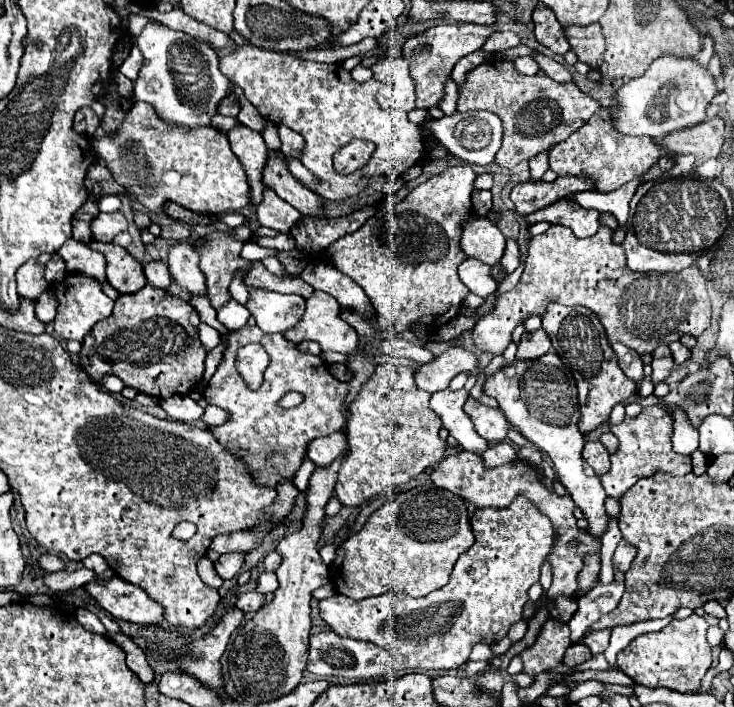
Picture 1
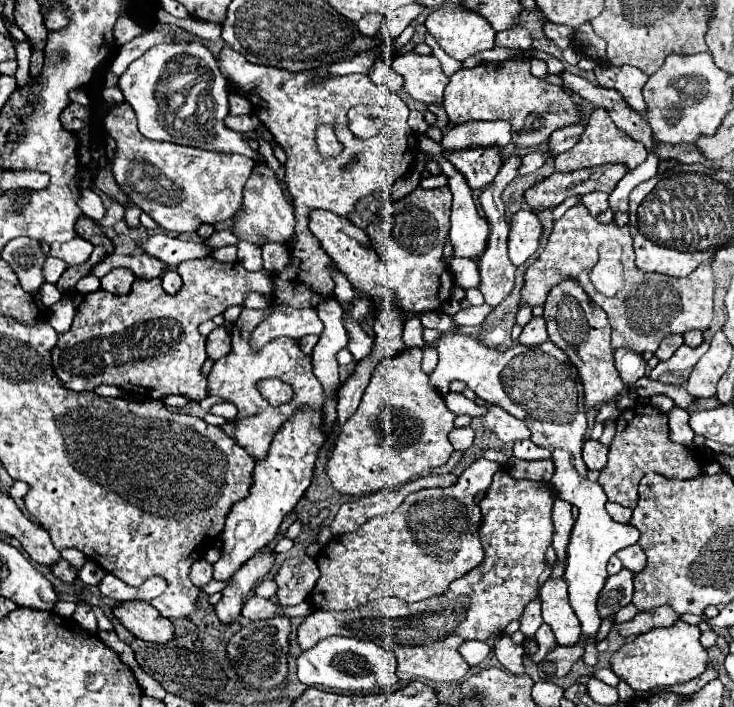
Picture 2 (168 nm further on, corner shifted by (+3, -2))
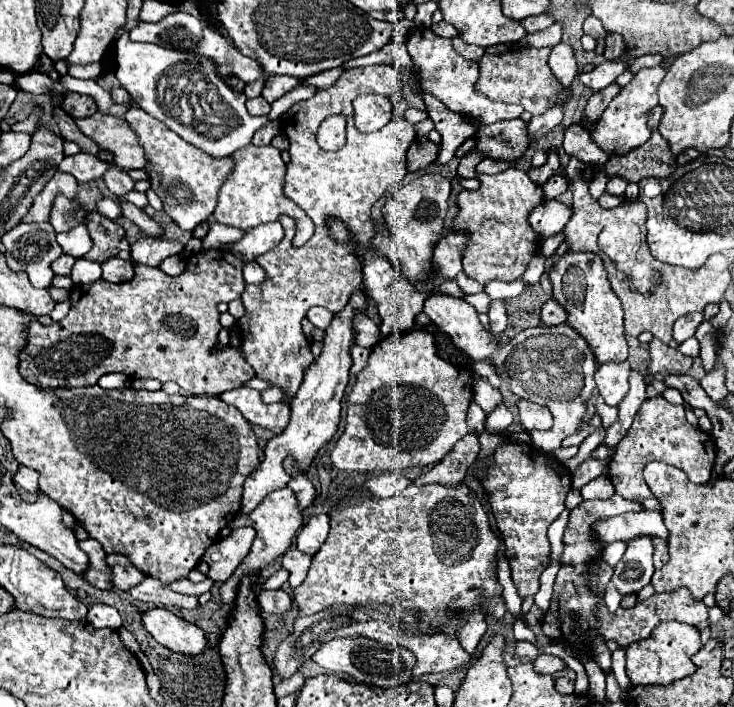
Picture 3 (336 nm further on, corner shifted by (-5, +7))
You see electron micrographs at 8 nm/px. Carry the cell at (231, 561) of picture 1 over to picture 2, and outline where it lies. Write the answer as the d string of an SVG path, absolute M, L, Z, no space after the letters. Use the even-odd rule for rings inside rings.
M315 411L295 413L281 427L279 435L275 435L267 459L255 463L251 495L235 503L231 513L227 515L227 523L221 533L221 539L223 539L221 559L213 565L213 579L219 579L219 581L229 579L247 559L251 559L253 553L257 553L261 547L265 547L269 541L277 537L277 531L283 519L287 517L287 513L295 509L297 501L303 497L305 489L311 485L313 465L315 465L319 449L325 443L321 421L323 417L317 415Z

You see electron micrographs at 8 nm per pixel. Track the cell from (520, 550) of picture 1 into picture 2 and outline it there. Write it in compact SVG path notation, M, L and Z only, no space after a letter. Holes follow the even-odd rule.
M499 469L479 503L479 537L485 551L485 559L479 567L453 581L443 595L419 603L407 603L399 597L383 597L353 611L315 611L307 615L299 627L299 645L309 649L329 635L355 637L393 651L399 680L463 679L469 665L459 655L459 647L465 641L489 641L501 635L511 621L521 619L525 605L539 597L537 581L541 571L547 567L545 551L553 541L553 501L555 491L551 491L549 483L517 481L511 479L505 469Z

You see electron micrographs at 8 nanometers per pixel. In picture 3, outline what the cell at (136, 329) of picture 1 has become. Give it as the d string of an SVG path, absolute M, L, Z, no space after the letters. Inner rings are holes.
M205 250L205 252L199 252L185 268L183 274L179 276L167 276L165 272L157 270L157 268L149 268L149 266L137 266L135 268L135 276L131 282L123 282L123 284L111 284L111 282L105 282L105 280L95 280L87 286L75 286L71 290L71 312L61 320L61 322L55 322L51 326L43 326L41 322L33 322L29 328L27 328L27 346L23 348L23 354L19 356L19 372L23 374L23 378L31 384L39 384L43 388L75 388L75 386L93 386L97 384L97 380L103 376L103 374L109 374L109 372L121 372L129 378L157 378L161 382L177 382L181 386L181 390L185 392L191 392L195 396L201 396L201 394L211 394L211 396L219 396L221 392L227 392L227 390L235 390L235 388L241 388L245 382L249 382L253 376L255 376L255 370L245 362L243 358L243 352L239 348L233 348L233 346L227 346L223 350L215 350L217 346L217 334L221 330L221 324L217 322L219 318L219 312L217 312L217 304L219 302L231 302L235 298L241 298L241 292L245 288L245 282L243 282L243 274L241 274L241 268L243 268L243 262L239 258L235 258L235 264L227 258L227 252L215 252L215 250Z

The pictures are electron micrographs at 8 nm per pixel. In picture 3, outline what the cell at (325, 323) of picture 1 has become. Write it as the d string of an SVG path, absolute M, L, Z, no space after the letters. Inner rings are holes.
M351 346L351 358L353 358L353 366L351 366L351 372L353 374L359 374L365 366L367 366L367 358L369 358L369 350L367 348L361 348L361 346Z

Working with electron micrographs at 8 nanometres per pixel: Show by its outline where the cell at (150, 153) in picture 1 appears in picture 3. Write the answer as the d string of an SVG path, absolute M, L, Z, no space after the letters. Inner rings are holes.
M47 76L47 86L45 86L45 94L47 92L79 92L79 94L89 94L97 100L99 112L103 114L115 114L125 118L131 128L137 132L141 146L145 148L147 160L149 160L149 174L155 192L161 196L163 200L163 210L171 216L171 220L181 228L191 232L197 224L205 222L215 208L217 202L217 192L225 180L225 176L231 172L233 162L231 158L211 158L209 154L205 154L203 150L187 144L183 138L179 138L173 130L169 130L167 126L163 126L163 122L147 116L143 110L139 110L135 104L115 104L111 100L111 94L107 90L103 90L97 82L93 80L77 80L71 76L59 76L59 80L51 80Z

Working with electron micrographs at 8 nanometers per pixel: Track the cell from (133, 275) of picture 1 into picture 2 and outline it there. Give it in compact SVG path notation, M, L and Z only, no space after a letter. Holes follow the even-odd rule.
M115 267L101 279L101 289L109 291L113 295L127 295L133 281L135 281L133 271L127 271L125 267L121 267L121 269Z

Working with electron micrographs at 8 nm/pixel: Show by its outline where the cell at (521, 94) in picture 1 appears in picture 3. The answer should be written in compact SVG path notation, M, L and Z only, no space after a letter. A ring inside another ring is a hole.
M515 48L499 56L485 54L479 60L481 74L477 80L477 90L487 94L491 100L519 104L533 116L547 112L555 104L567 104L571 98L571 90L565 90L561 82L553 76L547 64L549 52L551 48Z

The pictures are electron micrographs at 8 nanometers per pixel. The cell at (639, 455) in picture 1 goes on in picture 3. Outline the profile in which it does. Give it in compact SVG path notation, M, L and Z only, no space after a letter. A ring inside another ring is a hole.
M663 396L647 398L641 404L627 436L619 442L615 454L609 462L609 478L615 484L615 492L619 496L623 496L627 500L635 500L647 510L661 510L659 500L651 494L651 490L645 484L645 478L641 474L645 464L651 460L661 460L661 462L681 468L693 484L705 484L709 480L713 462L715 462L713 438L711 438L711 434L707 434L695 426L687 426L687 423L684 406L672 405Z

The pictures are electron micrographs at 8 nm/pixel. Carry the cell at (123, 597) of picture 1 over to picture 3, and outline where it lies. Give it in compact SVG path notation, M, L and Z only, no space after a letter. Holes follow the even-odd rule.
M165 608L147 610L143 614L143 624L159 644L179 654L199 656L209 646L209 640L199 626L185 622Z

